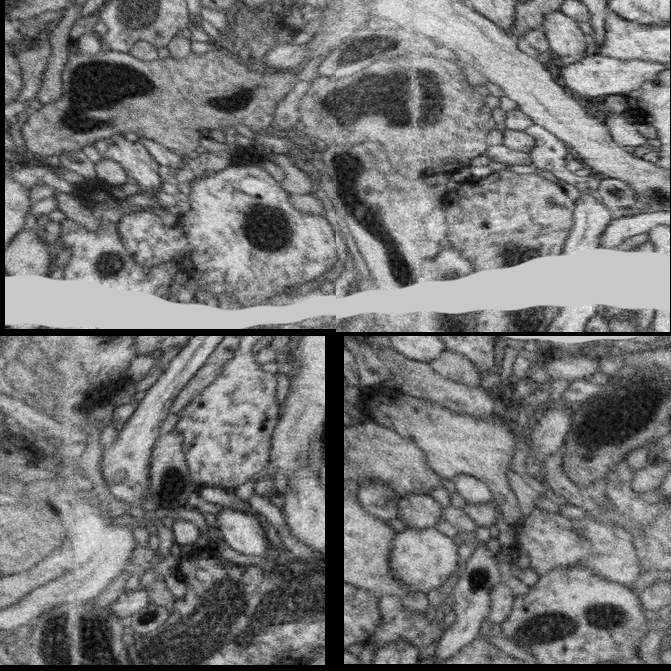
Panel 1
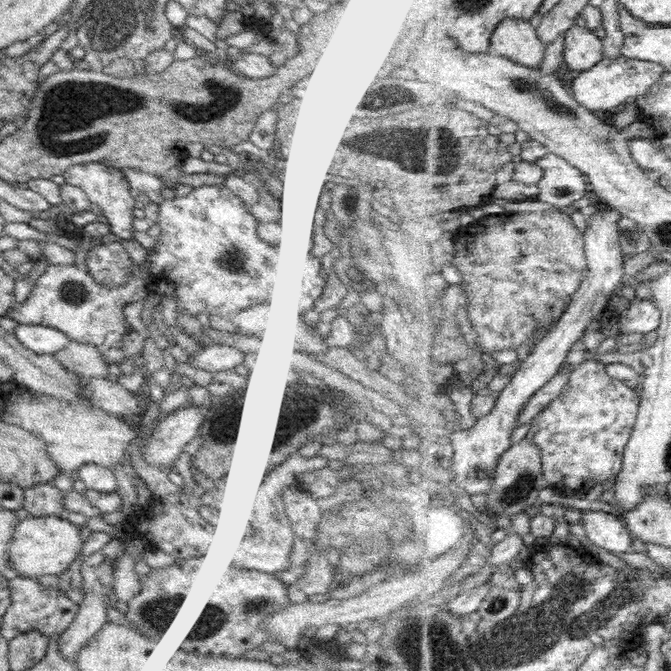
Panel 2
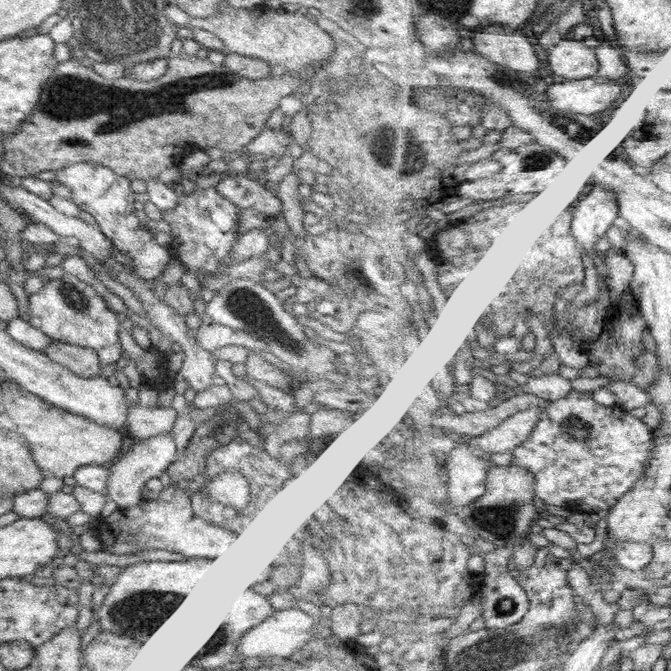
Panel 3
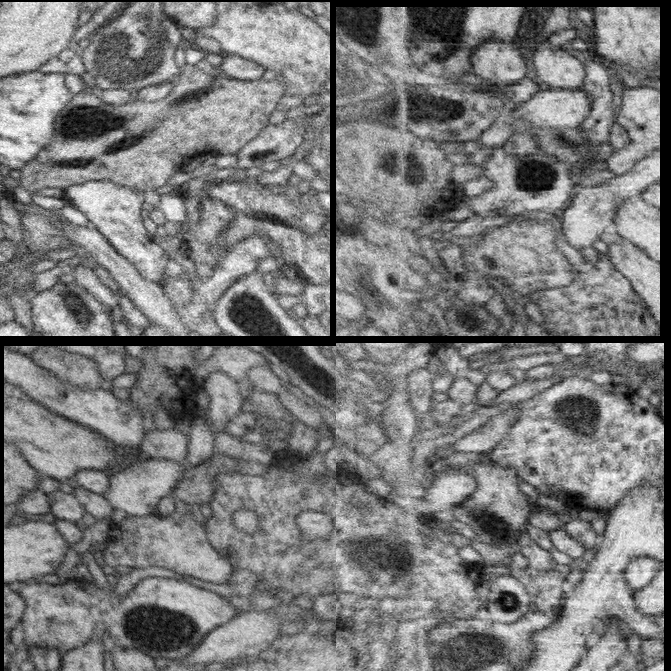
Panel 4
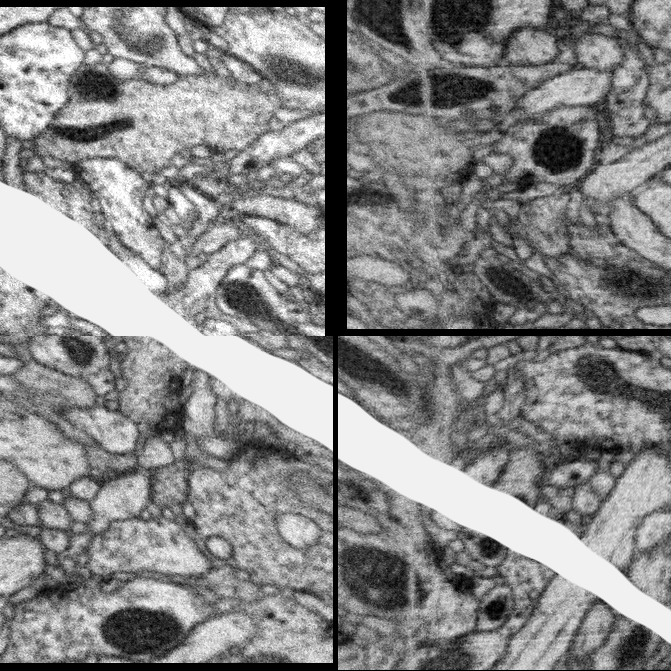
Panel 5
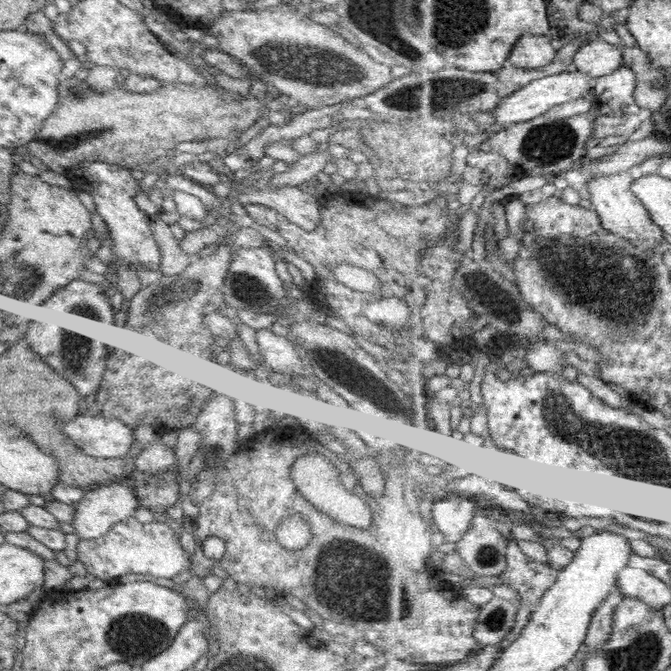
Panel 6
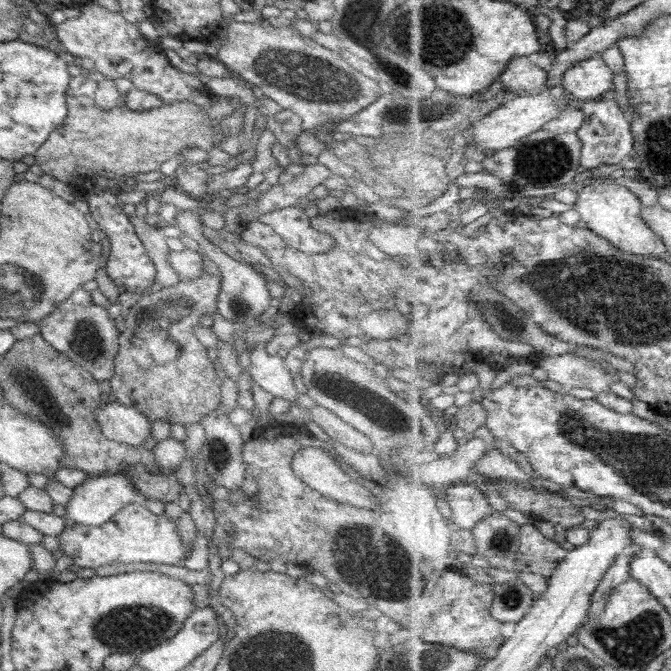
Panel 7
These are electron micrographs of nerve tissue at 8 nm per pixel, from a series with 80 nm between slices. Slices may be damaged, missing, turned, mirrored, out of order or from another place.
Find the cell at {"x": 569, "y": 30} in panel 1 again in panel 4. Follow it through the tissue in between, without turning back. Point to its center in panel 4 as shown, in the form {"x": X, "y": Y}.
{"x": 555, "y": 67}

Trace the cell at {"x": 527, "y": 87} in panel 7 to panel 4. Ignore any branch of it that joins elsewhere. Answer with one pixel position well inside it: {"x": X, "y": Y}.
{"x": 501, "y": 62}

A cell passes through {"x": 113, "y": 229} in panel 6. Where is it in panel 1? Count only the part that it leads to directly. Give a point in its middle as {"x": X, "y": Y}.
{"x": 134, "y": 159}

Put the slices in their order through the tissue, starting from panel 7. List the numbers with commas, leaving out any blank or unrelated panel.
7, 6, 5, 4, 3, 2, 1

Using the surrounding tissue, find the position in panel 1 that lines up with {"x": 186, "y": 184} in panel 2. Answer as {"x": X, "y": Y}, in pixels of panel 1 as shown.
{"x": 211, "y": 164}

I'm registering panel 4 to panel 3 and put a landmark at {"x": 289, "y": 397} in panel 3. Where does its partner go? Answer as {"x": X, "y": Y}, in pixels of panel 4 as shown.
{"x": 313, "y": 431}

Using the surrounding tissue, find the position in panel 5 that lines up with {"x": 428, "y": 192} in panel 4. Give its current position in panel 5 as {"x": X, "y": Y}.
{"x": 455, "y": 164}

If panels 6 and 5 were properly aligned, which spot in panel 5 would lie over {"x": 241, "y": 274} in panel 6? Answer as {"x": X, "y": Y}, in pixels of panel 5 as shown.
{"x": 231, "y": 282}

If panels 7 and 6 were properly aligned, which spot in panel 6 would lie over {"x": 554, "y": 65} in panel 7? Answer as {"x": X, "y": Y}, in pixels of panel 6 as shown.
{"x": 567, "y": 49}

